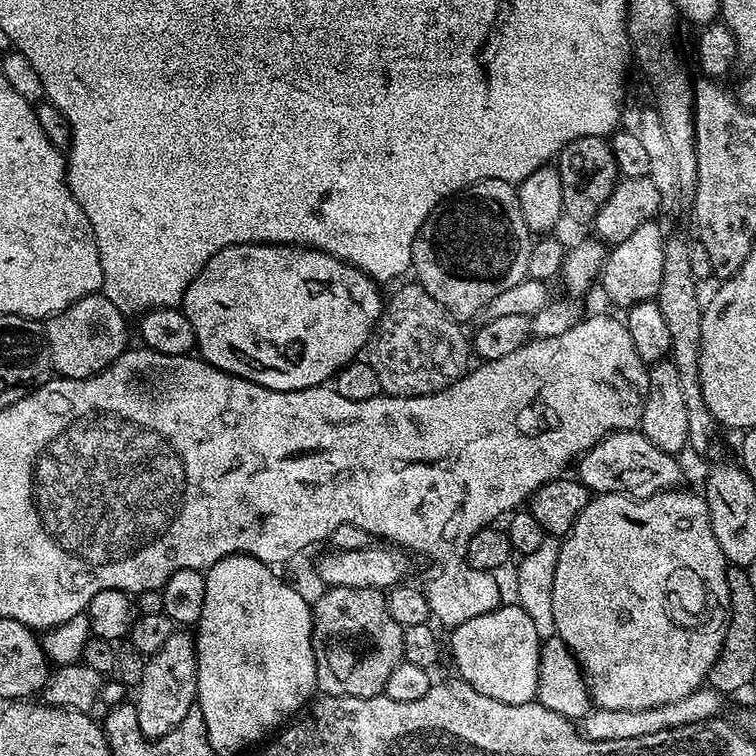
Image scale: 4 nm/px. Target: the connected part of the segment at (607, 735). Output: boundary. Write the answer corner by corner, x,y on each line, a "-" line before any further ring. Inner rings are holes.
701,686
696,691
686,694
669,704
659,704
657,708
642,710
589,710
579,721
579,731
591,740
621,740
622,738
640,738
646,734
661,732
667,728
677,728
683,724
699,724
721,715
721,693
711,686

